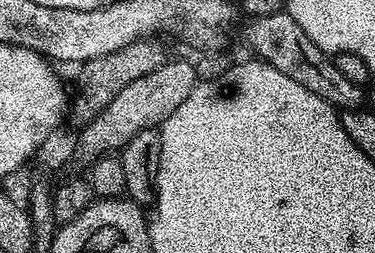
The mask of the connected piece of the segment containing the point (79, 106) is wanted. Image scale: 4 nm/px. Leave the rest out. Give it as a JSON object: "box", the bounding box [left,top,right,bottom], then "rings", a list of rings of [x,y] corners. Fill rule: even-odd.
{"box":[68,38,166,128],"rings":[[[149,38],[134,41],[132,44],[120,48],[118,52],[81,63],[77,69],[79,70],[78,96],[76,102],[71,103],[68,114],[69,121],[72,120],[76,128],[88,125],[112,102],[117,92],[127,87],[128,84],[132,84],[134,80],[138,80],[140,76],[146,76],[148,72],[152,72],[156,67],[162,65],[166,55],[164,55],[164,48],[158,40]]]}

